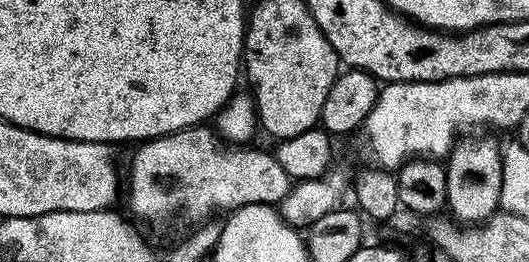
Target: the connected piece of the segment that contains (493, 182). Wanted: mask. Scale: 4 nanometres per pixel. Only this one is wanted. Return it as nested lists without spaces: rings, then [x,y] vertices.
[[[478,134],[475,140],[462,138],[450,149],[445,161],[448,178],[446,208],[459,221],[468,226],[477,226],[486,221],[500,208],[500,182],[502,181],[502,148],[493,140],[493,135]]]

